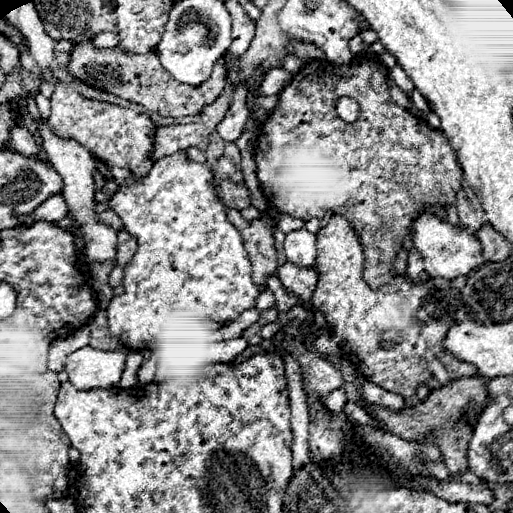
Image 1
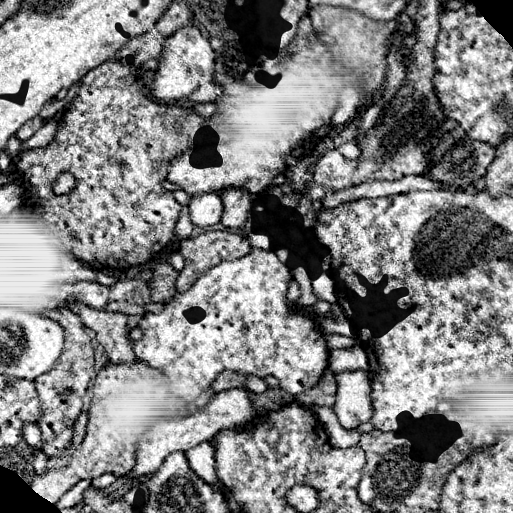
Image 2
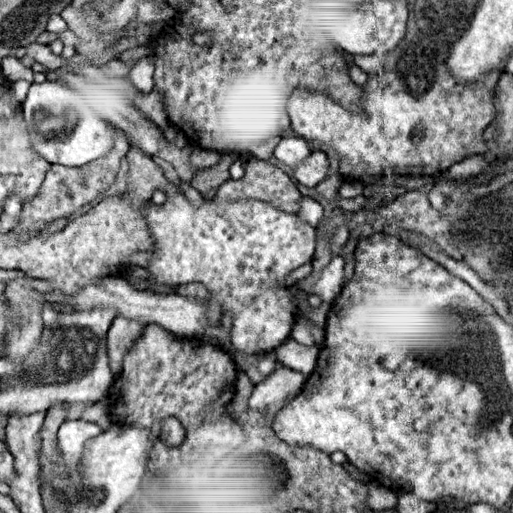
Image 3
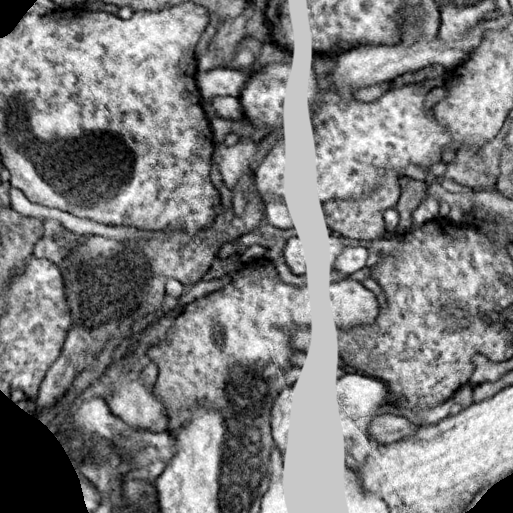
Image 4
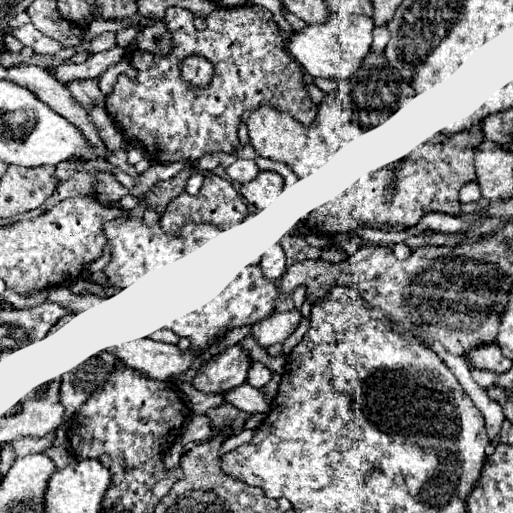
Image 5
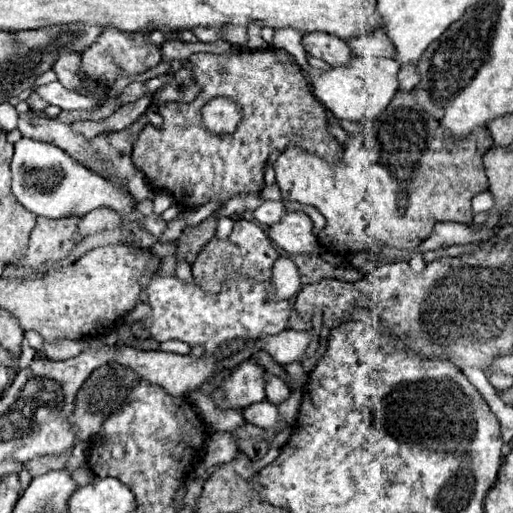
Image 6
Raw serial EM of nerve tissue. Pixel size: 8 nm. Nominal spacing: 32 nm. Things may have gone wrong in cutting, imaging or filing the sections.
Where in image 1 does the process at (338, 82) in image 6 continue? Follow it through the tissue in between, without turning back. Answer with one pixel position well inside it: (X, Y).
(449, 251)

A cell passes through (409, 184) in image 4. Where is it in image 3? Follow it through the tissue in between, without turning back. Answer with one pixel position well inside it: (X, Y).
(206, 181)

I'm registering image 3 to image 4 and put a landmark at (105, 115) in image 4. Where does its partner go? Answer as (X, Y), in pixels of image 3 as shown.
(410, 378)

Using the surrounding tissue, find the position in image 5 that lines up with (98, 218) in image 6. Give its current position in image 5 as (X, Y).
(70, 167)

